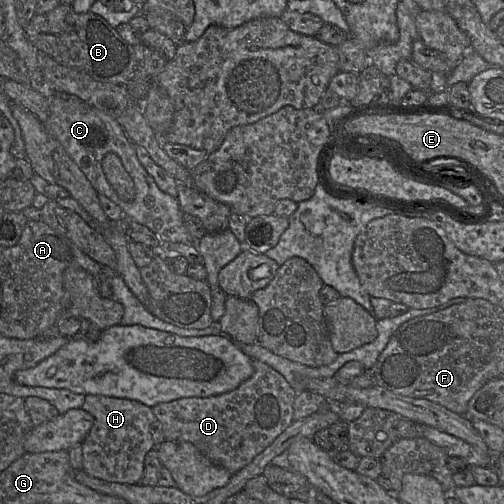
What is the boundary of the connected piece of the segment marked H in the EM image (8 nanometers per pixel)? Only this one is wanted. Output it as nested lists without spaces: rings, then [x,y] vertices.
[[[86,395],[81,407],[94,417],[94,423],[81,443],[83,470],[90,476],[120,484],[138,484],[144,474],[146,454],[155,447],[150,432],[150,425],[155,421],[151,407],[135,400],[103,395]]]

